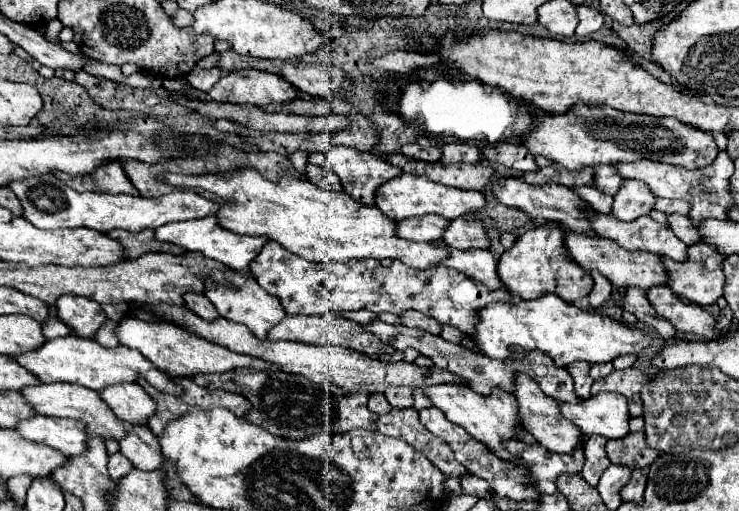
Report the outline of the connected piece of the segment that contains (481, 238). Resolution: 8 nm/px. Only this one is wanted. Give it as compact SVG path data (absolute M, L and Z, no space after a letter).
M467 217L453 219L449 227L445 227L443 241L455 249L473 249L473 247L487 249L489 247L485 227L479 221L467 219Z

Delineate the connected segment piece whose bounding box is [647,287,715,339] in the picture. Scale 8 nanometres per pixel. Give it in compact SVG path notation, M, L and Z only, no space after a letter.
M651 287L647 291L647 299L657 311L657 315L667 319L677 331L695 333L705 339L715 337L713 315L695 303L683 303L679 297L671 293L669 287Z

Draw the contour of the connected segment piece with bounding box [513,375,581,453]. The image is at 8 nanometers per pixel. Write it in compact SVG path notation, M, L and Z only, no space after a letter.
M517 375L517 383L515 383L515 391L513 391L515 399L517 399L517 405L519 405L519 421L521 425L543 445L547 447L549 451L557 451L557 453L571 453L575 447L577 447L577 439L581 437L581 431L569 423L567 419L559 421L561 419L561 413L559 413L559 403L545 395L537 383L533 383L533 379L529 379L527 375Z

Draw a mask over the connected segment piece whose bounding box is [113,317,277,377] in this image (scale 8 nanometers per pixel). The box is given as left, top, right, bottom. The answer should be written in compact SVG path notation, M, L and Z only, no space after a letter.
M123 317L113 331L119 339L121 345L129 347L129 349L137 349L147 361L153 361L153 365L157 365L157 369L169 373L171 377L183 375L183 377L193 377L195 373L225 373L237 367L251 367L251 369L277 369L261 359L249 357L249 355L239 355L233 353L227 347L221 347L217 343L209 343L197 335L187 333L185 329L161 321L161 323L145 323L141 319L133 319L133 317Z

